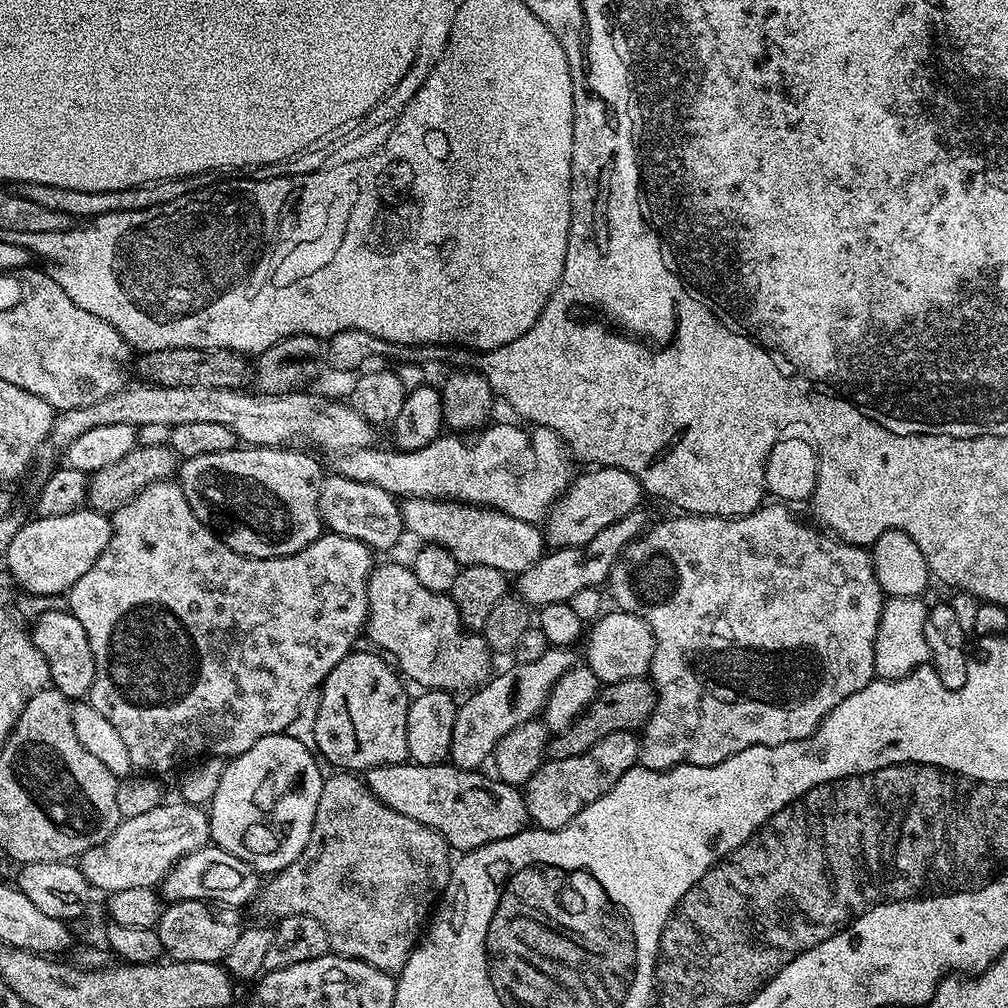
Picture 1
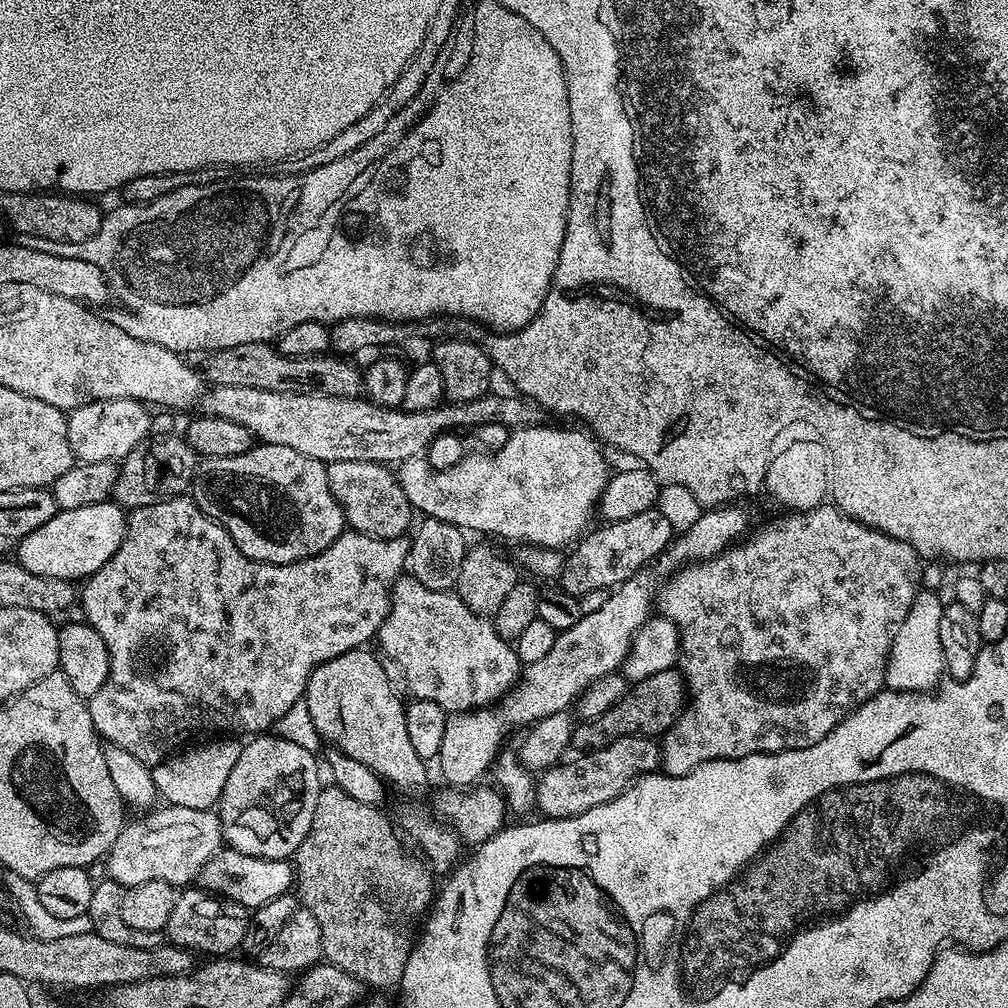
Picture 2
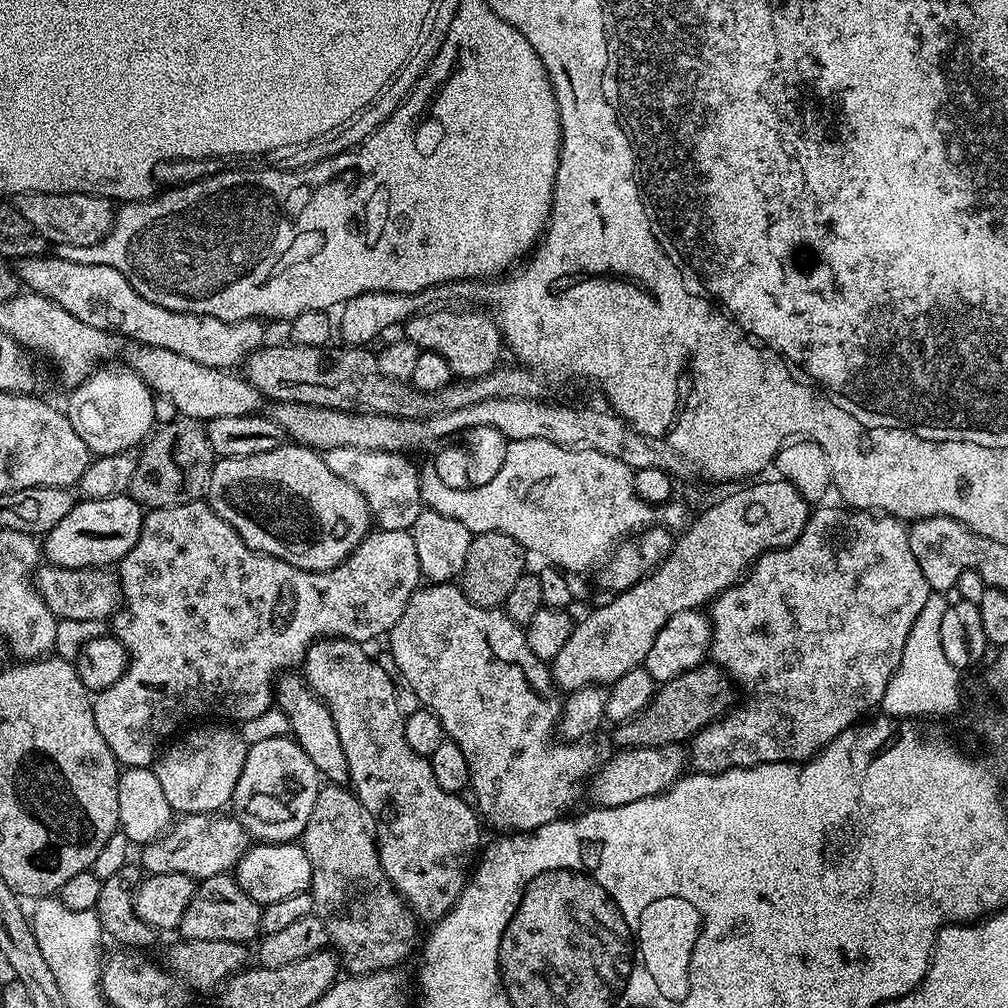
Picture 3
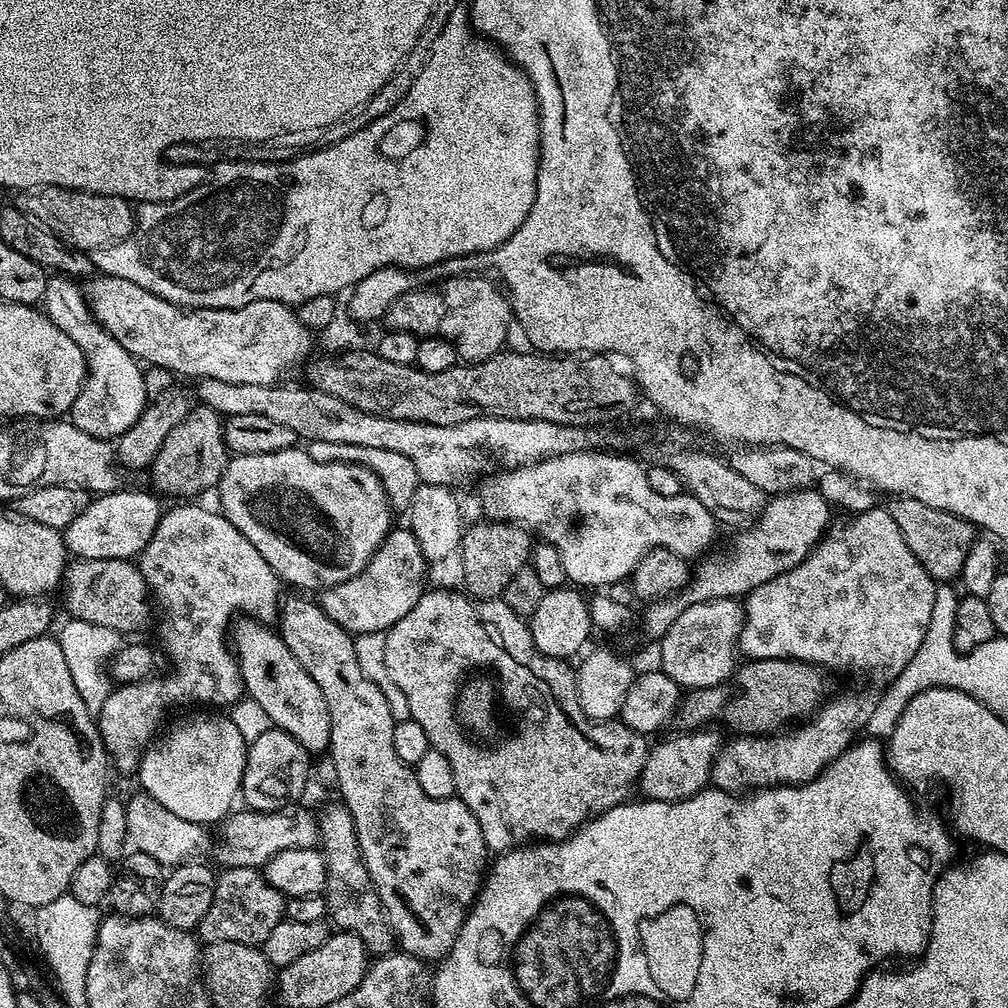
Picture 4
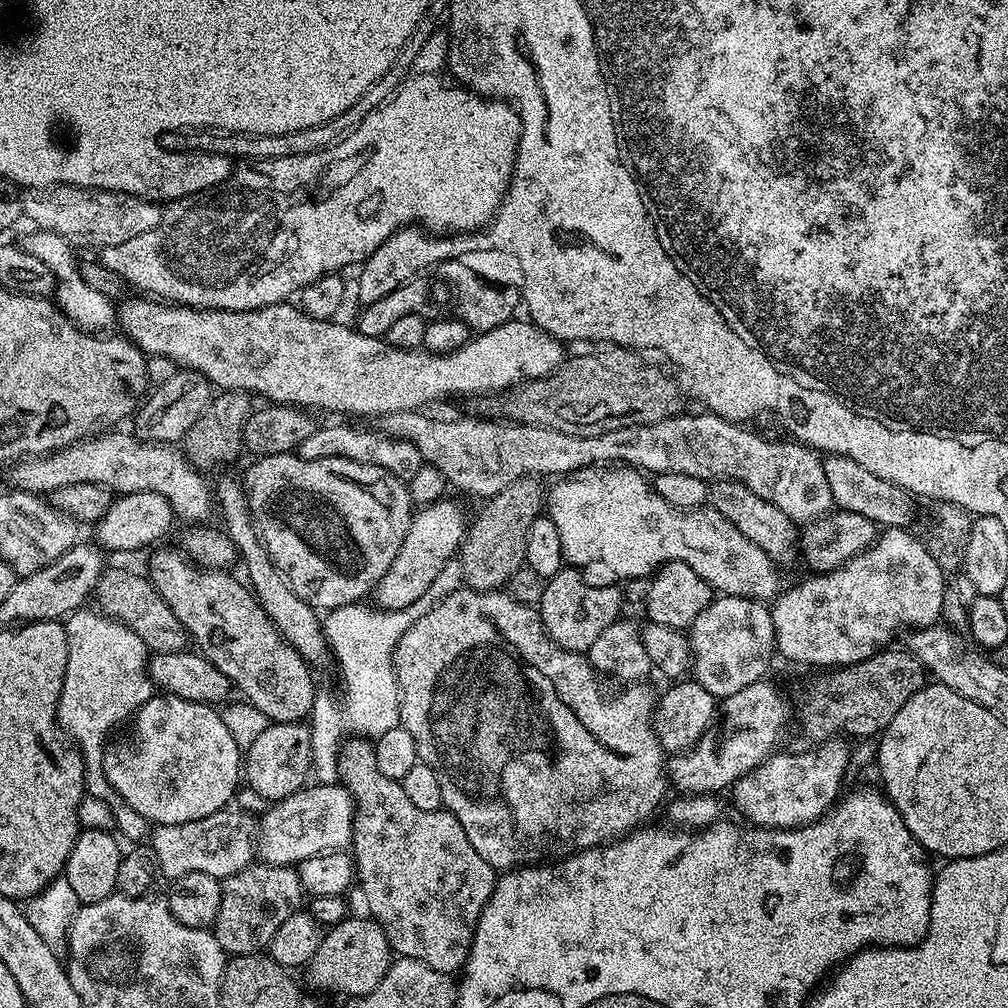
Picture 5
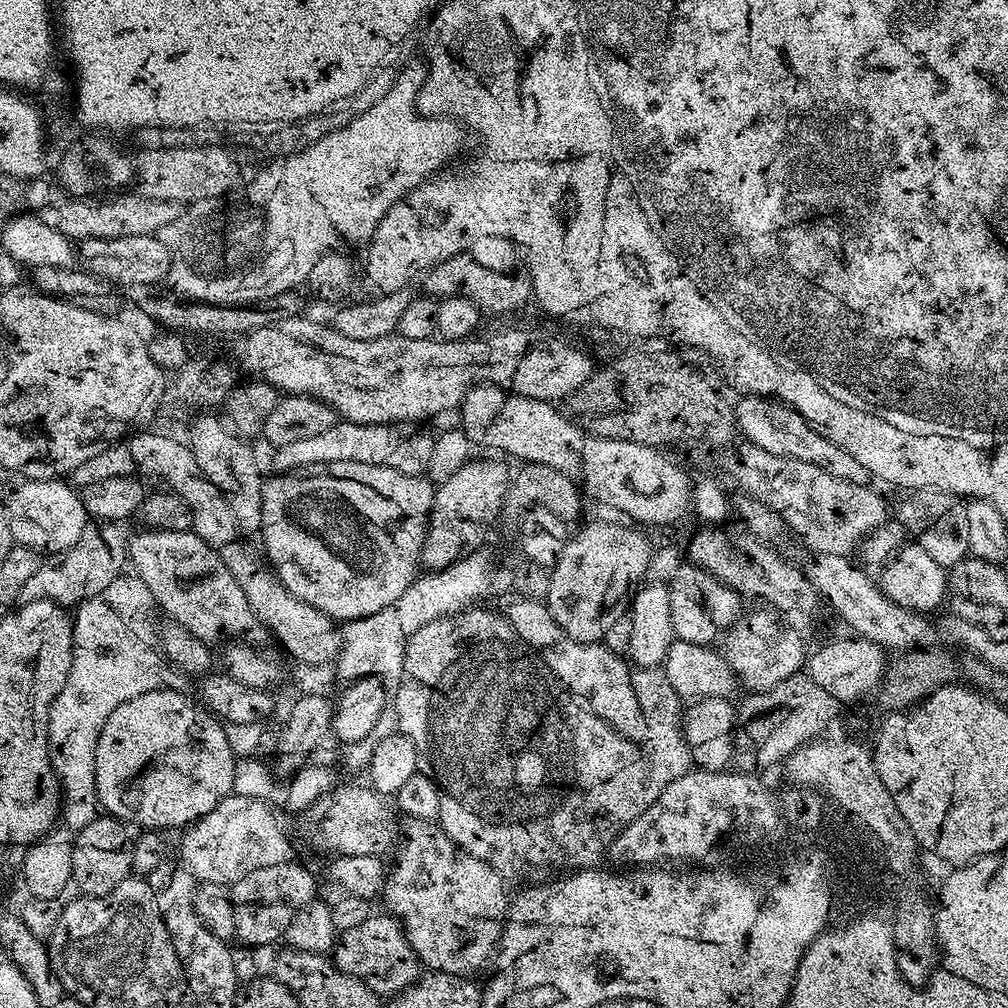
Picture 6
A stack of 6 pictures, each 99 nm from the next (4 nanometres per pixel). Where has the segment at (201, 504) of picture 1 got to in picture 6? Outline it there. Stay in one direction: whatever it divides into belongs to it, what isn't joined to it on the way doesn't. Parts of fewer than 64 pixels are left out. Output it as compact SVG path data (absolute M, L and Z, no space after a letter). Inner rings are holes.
M330 462L307 470L269 475L262 490L259 530L268 551L267 563L291 596L314 606L314 610L326 614L333 622L378 614L378 610L398 602L418 575L433 491L434 485L427 475L403 476L389 468L362 462Z

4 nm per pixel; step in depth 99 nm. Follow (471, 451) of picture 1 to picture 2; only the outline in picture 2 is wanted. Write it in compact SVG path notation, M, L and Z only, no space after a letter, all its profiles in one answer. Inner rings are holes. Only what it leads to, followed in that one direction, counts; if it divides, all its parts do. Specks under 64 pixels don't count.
M548 427L509 431L504 445L493 456L468 456L458 461L453 468L432 468L431 462L424 456L405 460L398 468L402 490L406 490L406 498L417 513L424 512L420 514L453 524L455 528L469 533L489 532L504 540L521 540L524 546L567 549L585 535L589 527L588 519L592 512L594 516L597 511L600 496L608 485L610 469L600 453L601 445L587 431Z

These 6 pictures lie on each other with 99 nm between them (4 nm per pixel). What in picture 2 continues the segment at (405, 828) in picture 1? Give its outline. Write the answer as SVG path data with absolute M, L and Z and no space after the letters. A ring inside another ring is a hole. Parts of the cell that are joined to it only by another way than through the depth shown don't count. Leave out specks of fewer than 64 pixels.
M335 786L321 787L316 809L314 810L314 818L310 822L310 830L306 834L302 846L298 846L294 857L294 895L303 908L310 910L310 914L314 914L314 918L318 918L318 926L322 926L323 959L327 963L346 970L346 974L350 974L360 981L361 985L368 987L369 984L372 990L384 990L380 988L395 989L399 985L402 970L406 970L406 962L410 958L412 947L415 946L418 939L418 929L434 904L434 888L432 892L434 873L432 869L419 855L413 854L411 856L404 849L405 841L402 839L397 825L393 821L392 825L380 811L381 809L377 806L366 806L366 802L357 802L355 798L350 798L350 794L346 794L346 790Z

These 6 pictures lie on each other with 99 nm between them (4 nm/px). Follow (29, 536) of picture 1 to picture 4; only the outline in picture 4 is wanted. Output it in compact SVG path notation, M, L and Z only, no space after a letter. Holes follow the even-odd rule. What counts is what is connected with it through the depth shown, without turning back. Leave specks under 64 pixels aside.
M117 490L97 495L86 506L86 510L82 510L82 514L78 514L78 518L74 518L74 522L70 522L70 526L63 529L64 547L73 557L81 560L132 560L139 557L146 542L150 542L162 515L162 507L160 508L159 502L155 500L157 497L151 491L148 492Z

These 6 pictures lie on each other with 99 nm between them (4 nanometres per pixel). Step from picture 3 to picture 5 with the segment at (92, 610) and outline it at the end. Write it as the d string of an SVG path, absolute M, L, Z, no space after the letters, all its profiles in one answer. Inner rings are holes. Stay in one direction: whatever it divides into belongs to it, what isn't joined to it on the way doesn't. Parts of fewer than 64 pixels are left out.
M105 567L99 582L96 584L94 600L97 600L99 611L105 616L111 616L114 620L120 620L153 653L157 652L182 652L189 647L190 637L188 631L174 618L174 610L166 606L162 594L152 585L147 575L136 572L127 572L124 568Z

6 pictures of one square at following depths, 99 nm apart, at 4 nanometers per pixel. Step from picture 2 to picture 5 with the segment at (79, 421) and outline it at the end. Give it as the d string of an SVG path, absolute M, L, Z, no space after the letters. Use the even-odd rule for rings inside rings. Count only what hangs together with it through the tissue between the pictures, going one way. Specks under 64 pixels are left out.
M35 229L32 230L32 233L26 235L24 240L21 240L20 246L27 253L33 254L34 257L42 258L42 262L45 262L51 272L55 274L57 284L54 293L54 302L57 309L72 324L75 324L76 327L89 334L98 334L107 331L109 329L107 327L117 321L118 310L115 303L106 298L104 294L91 289L90 286L87 286L86 282L83 282L80 274L80 264L75 256L77 253L68 240L58 234L54 234L52 231Z

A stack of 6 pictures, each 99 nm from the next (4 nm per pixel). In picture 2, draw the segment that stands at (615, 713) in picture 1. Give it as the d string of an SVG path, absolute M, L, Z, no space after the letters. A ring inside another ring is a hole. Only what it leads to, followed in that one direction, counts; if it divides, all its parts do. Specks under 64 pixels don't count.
M675 667L662 670L658 674L650 674L644 680L635 681L627 694L617 704L610 706L610 710L606 710L606 714L598 714L596 720L577 723L572 729L571 747L593 752L627 736L663 737L684 711L685 703L686 685L683 675Z

